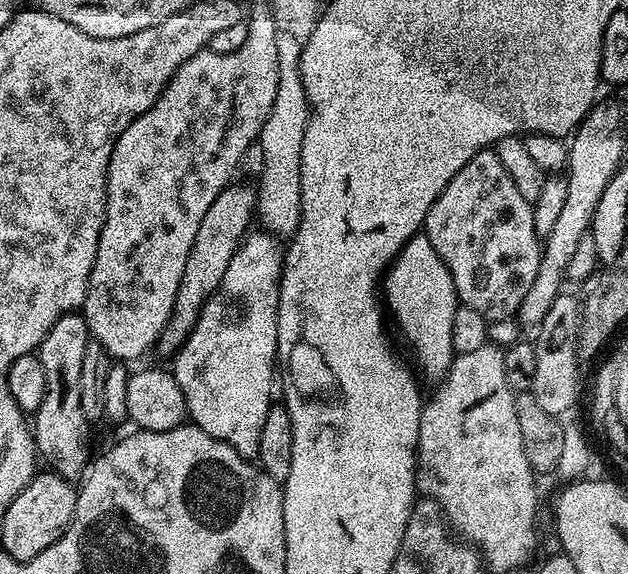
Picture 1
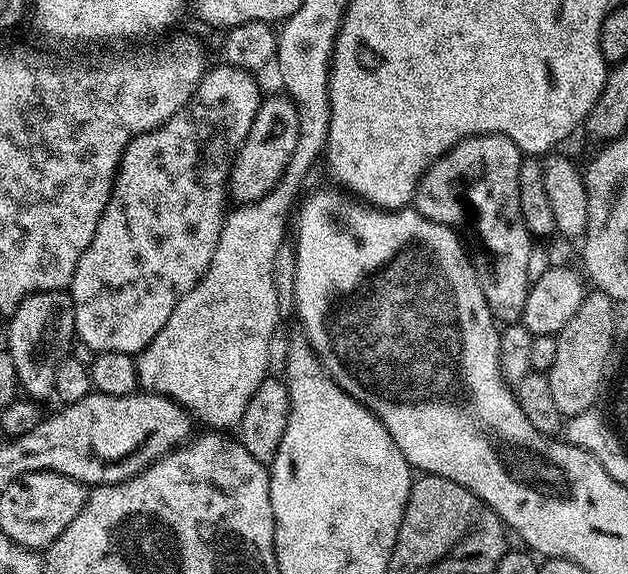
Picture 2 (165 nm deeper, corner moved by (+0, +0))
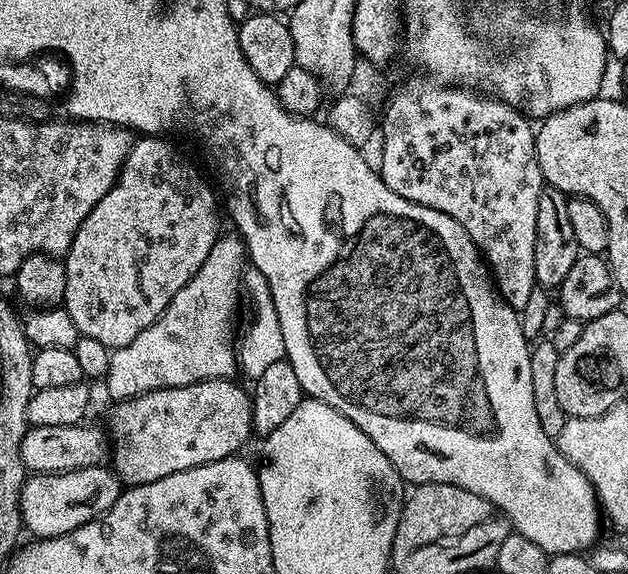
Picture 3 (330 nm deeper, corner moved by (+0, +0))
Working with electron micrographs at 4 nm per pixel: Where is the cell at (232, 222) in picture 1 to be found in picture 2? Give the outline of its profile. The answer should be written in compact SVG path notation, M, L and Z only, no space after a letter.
M265 95L261 99L254 126L250 126L250 134L246 134L242 146L232 160L228 190L231 199L236 199L237 205L249 204L266 195L280 181L294 155L294 146L298 143L298 110L288 95L279 95Z

